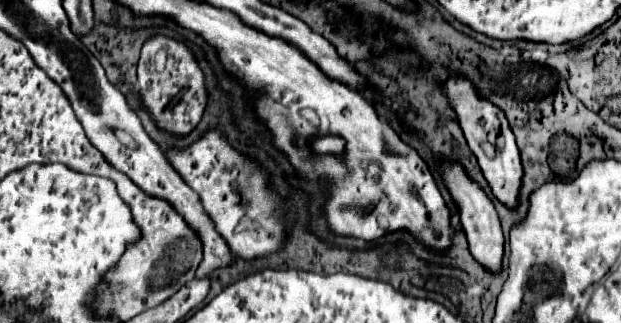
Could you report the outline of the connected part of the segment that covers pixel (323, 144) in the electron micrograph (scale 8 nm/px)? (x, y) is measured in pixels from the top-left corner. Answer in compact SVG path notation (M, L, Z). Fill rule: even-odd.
M324 136L324 138L314 138L312 140L312 150L314 152L332 152L332 154L336 154L336 152L342 152L344 150L344 142L342 142L342 138L338 138L338 136Z

